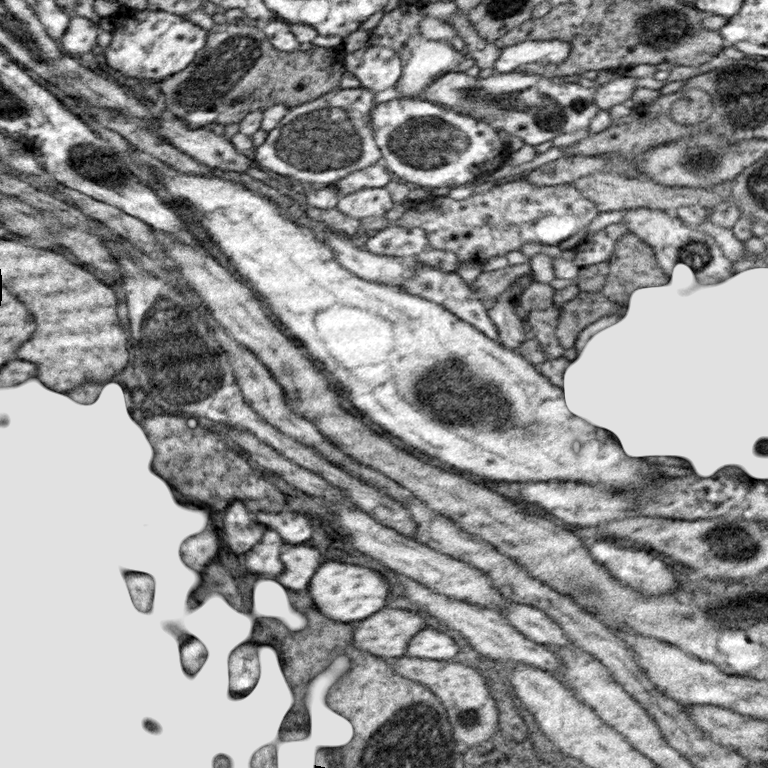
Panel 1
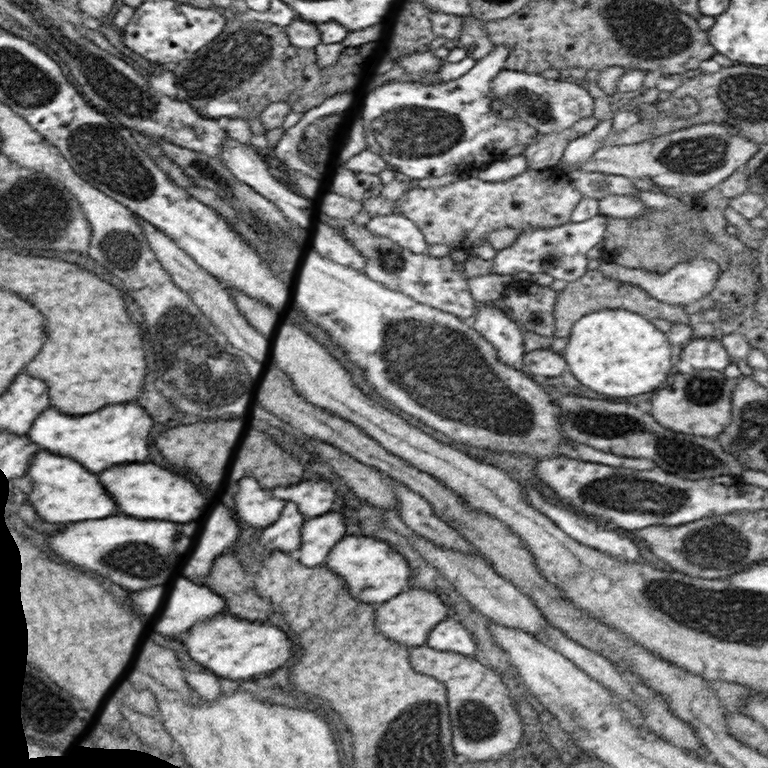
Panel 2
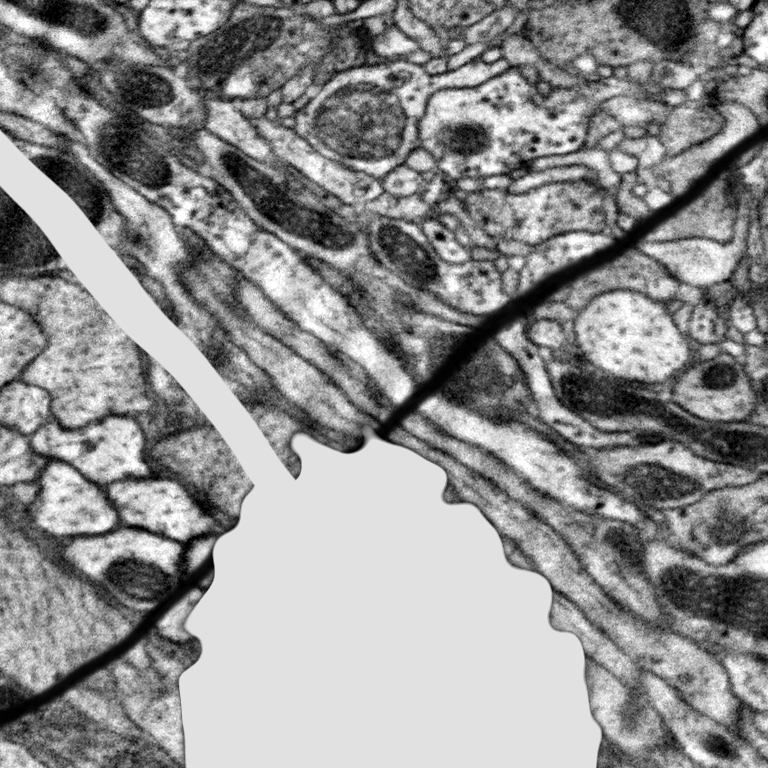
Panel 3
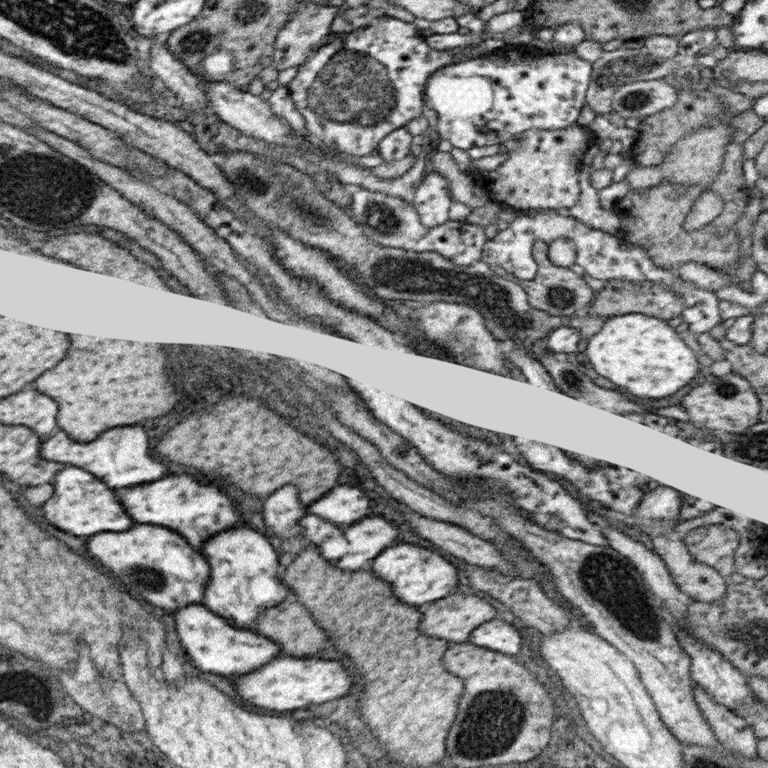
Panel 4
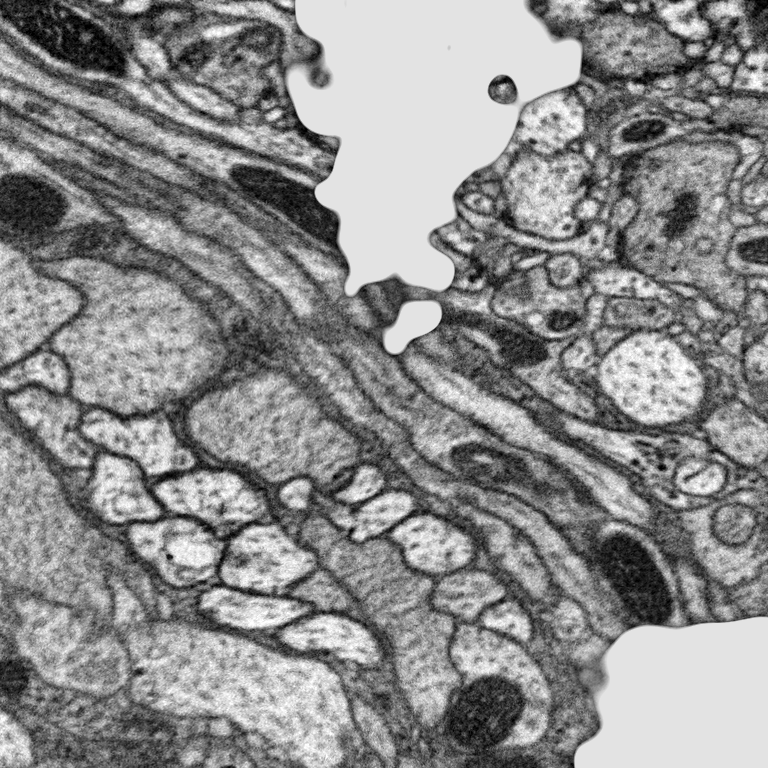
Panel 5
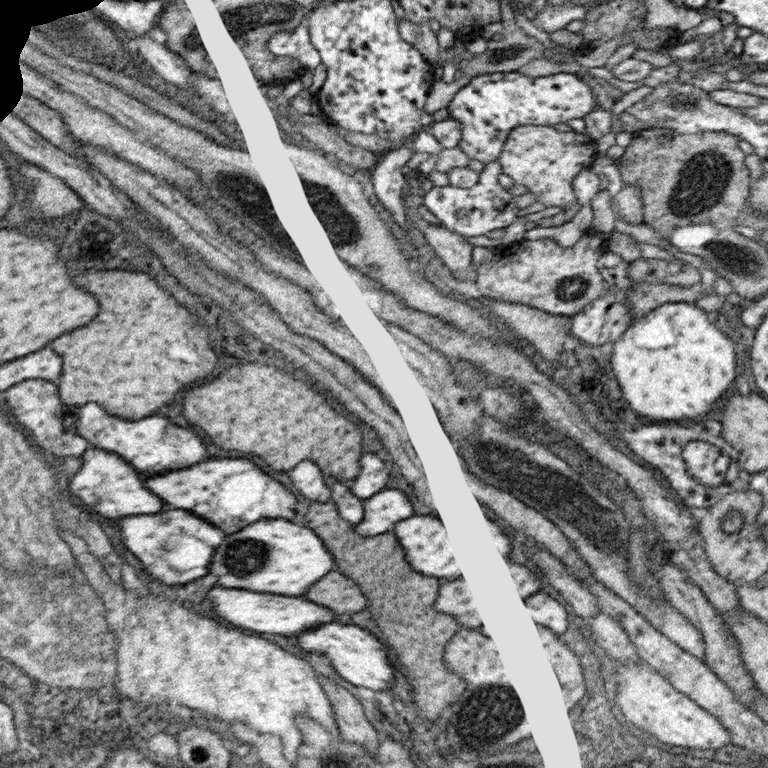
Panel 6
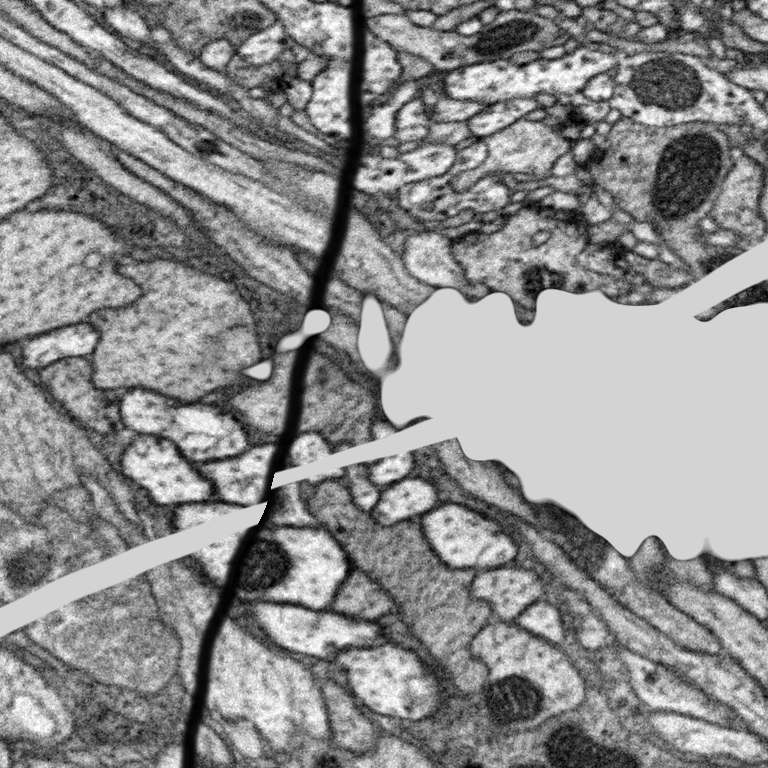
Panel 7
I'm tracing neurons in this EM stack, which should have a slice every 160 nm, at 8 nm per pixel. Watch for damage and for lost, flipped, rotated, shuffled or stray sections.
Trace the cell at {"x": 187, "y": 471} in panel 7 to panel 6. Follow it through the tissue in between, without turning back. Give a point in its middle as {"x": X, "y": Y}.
{"x": 106, "y": 482}

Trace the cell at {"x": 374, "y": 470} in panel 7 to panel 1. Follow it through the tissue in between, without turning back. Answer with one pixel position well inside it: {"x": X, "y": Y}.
{"x": 293, "y": 528}

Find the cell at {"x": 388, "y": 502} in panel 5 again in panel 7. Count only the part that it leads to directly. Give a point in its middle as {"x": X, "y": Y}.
{"x": 412, "y": 497}

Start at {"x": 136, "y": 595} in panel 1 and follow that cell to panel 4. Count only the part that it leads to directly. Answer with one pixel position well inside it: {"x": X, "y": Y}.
{"x": 211, "y": 646}

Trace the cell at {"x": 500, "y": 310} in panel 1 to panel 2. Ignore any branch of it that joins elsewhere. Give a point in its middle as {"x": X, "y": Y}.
{"x": 494, "y": 325}

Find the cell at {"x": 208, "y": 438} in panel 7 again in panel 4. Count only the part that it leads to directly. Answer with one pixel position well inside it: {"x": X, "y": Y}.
{"x": 120, "y": 456}

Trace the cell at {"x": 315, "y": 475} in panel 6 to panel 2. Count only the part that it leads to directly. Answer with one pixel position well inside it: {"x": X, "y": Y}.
{"x": 254, "y": 507}

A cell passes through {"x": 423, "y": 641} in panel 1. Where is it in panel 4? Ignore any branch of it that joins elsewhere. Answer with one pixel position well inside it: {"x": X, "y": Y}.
{"x": 499, "y": 636}

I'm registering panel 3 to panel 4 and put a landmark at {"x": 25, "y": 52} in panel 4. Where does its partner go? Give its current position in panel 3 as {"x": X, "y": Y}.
{"x": 38, "y": 48}

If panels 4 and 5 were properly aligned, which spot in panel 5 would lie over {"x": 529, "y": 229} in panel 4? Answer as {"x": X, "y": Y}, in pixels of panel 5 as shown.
{"x": 532, "y": 265}

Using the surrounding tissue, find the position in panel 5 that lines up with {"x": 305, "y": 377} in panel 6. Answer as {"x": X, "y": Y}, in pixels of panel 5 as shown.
{"x": 335, "y": 374}

